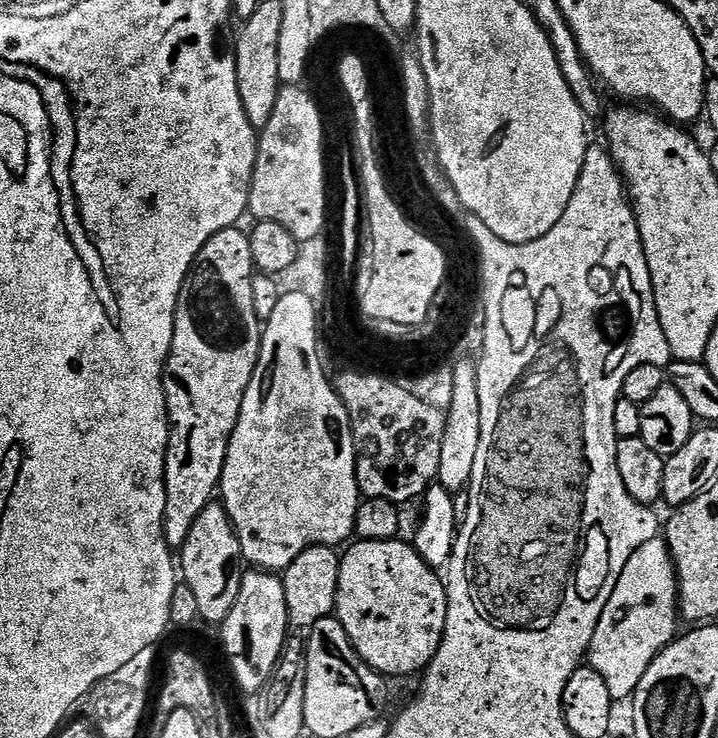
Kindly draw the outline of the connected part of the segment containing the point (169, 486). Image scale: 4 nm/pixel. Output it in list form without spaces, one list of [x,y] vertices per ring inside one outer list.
[[[239,227],[221,228],[202,245],[192,269],[188,271],[186,291],[176,310],[176,329],[172,350],[168,353],[164,381],[164,397],[168,400],[168,455],[164,458],[164,484],[166,485],[166,514],[164,537],[173,550],[183,548],[198,514],[213,503],[224,476],[224,463],[228,457],[228,444],[236,429],[242,410],[242,398],[254,378],[260,357],[262,316],[257,309],[255,290],[252,289],[254,263],[249,233]]]

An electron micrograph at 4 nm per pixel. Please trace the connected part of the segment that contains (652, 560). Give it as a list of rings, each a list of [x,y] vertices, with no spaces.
[[[657,538],[646,542],[626,562],[626,570],[622,570],[623,579],[612,604],[604,615],[603,624],[599,626],[599,632],[592,639],[590,649],[590,664],[606,682],[613,701],[627,701],[636,691],[636,687],[642,682],[646,670],[652,665],[653,660],[672,643],[676,632],[676,616],[678,620],[678,577],[676,566],[668,545],[663,539]]]

